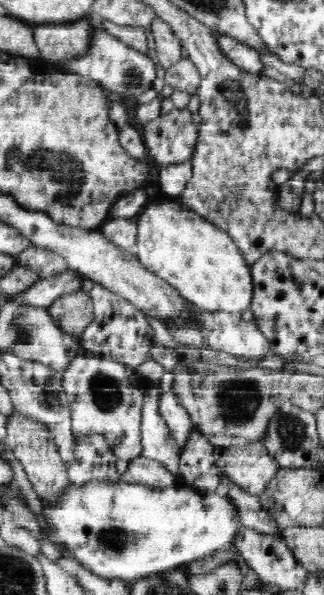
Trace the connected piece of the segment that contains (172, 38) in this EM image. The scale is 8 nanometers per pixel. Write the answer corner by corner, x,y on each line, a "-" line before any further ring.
160,17
151,24
152,35
156,42
157,62
166,72
183,59
183,45
181,39
172,28

